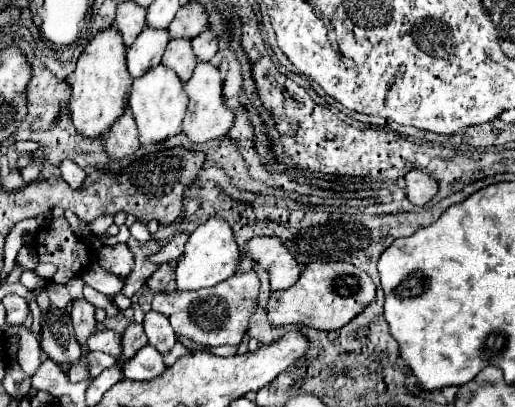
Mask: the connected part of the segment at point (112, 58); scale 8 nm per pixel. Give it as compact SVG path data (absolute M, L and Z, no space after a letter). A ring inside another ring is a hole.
M108 27L100 31L78 57L78 65L70 75L72 97L70 97L70 113L76 131L88 139L104 139L110 127L122 117L128 105L128 91L132 79L126 71L126 49L120 41L120 33L116 27Z

